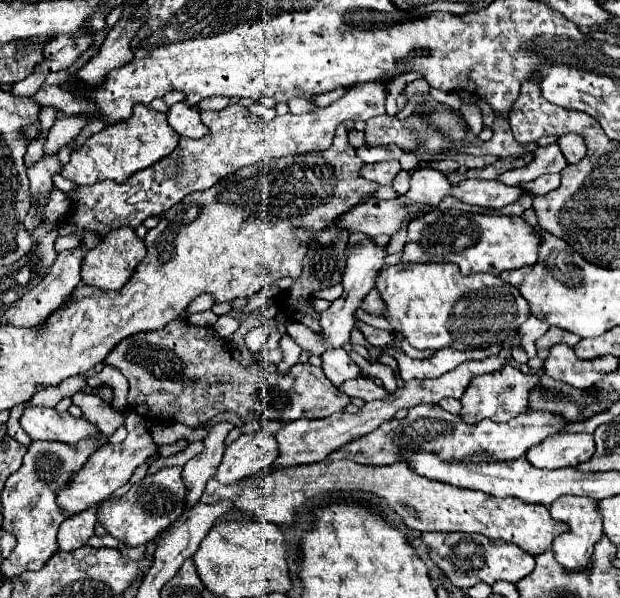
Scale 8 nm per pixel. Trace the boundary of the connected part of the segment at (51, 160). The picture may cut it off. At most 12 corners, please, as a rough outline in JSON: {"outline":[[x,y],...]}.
{"outline":[[43,156],[27,170],[31,194],[39,196],[39,216],[61,170],[57,156]]}

